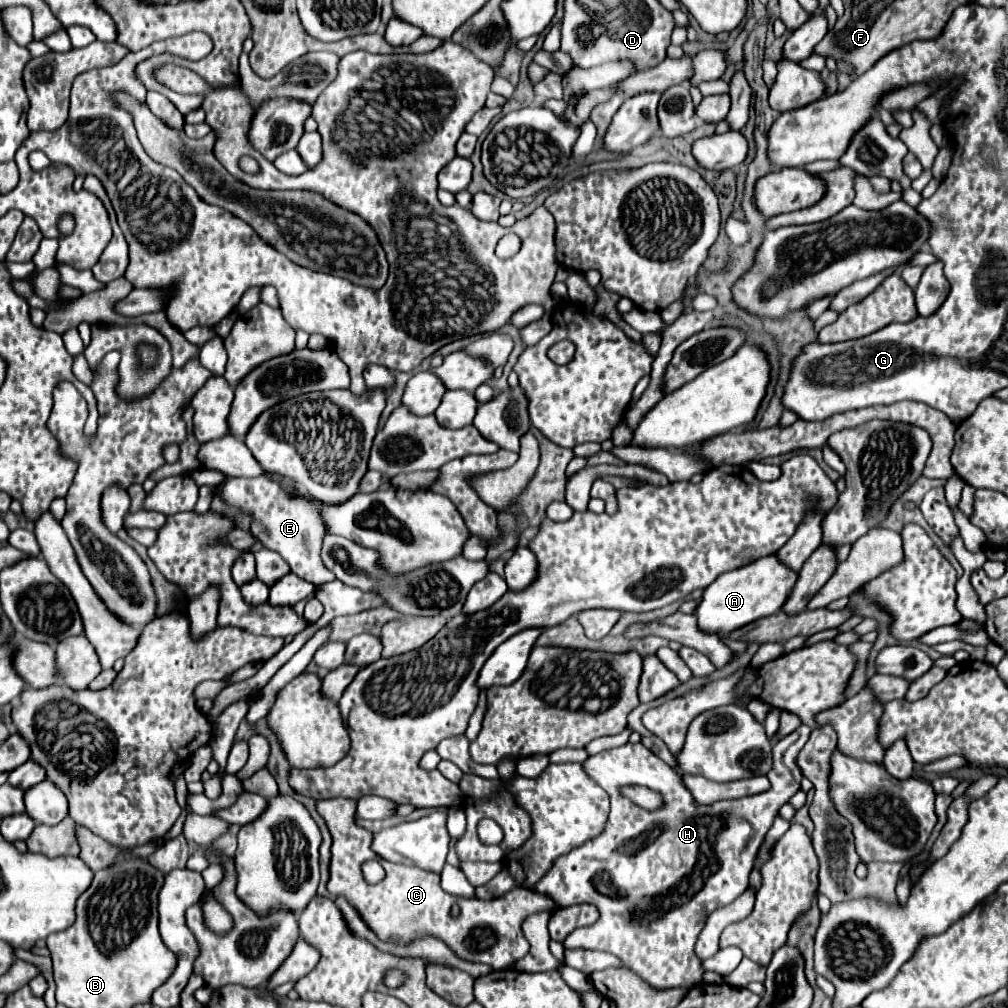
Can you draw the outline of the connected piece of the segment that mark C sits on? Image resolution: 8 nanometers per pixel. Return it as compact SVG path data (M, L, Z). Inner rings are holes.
M346 798L325 799L317 801L317 813L325 819L329 833L333 837L331 843L331 863L329 863L329 883L327 889L331 895L345 895L361 913L365 923L381 937L399 943L409 943L411 939L429 933L443 939L451 949L469 961L485 963L493 969L513 967L521 957L529 951L529 941L523 937L521 923L539 909L550 913L555 909L555 903L543 895L537 895L529 889L513 889L507 895L481 901L481 899L455 899L445 893L439 885L439 875L409 865L397 865L379 859L385 869L385 879L377 885L369 885L363 879L361 865L369 859L377 859L371 851L371 837L367 829L361 829L355 821L357 801ZM453 903L459 905L459 915L451 915Z

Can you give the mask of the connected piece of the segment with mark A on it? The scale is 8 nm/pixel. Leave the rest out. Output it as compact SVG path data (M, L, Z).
M777 555L761 557L741 569L719 575L703 593L703 599L695 611L699 629L705 633L731 633L751 621L777 613L785 605L797 577L799 573L781 563Z

